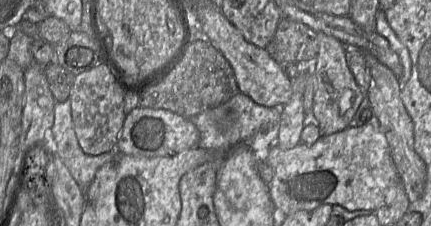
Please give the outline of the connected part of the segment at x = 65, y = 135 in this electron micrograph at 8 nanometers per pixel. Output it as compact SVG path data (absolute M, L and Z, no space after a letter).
M69 99L55 103L54 123L50 129L49 142L44 144L47 151L61 158L83 190L93 181L99 168L122 155L116 149L100 155L88 155L81 149L74 130Z

